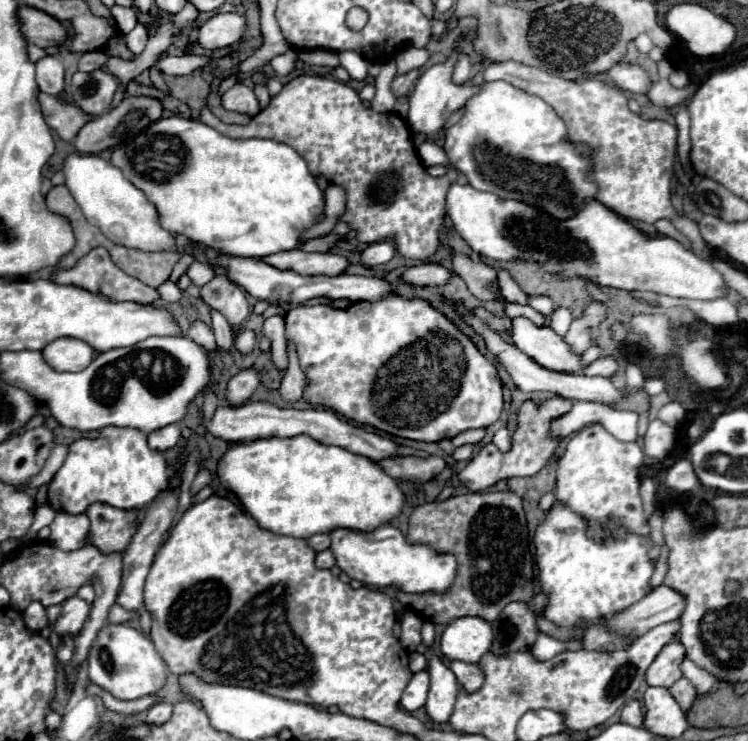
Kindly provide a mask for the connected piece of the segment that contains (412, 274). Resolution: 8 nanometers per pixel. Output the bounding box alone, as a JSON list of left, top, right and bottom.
[402,262,454,286]

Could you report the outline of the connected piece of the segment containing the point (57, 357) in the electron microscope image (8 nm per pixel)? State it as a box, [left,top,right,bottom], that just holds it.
[44,338,96,372]

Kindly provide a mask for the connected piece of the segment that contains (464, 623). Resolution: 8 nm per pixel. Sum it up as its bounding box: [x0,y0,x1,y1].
[440,616,492,662]

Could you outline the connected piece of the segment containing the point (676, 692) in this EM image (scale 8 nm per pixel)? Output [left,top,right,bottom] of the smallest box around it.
[668,678,696,712]

